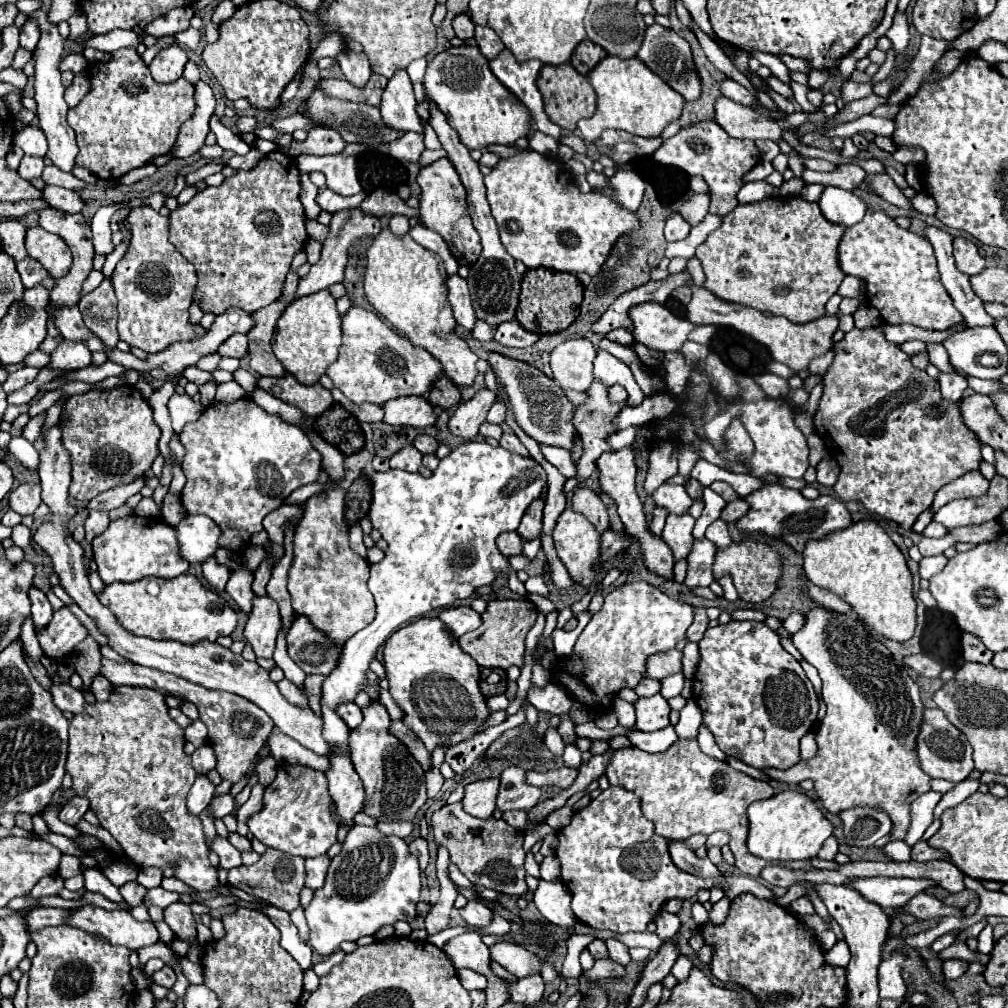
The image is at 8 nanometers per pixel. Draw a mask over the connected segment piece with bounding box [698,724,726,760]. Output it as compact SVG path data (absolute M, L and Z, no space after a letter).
M704 724L700 726L700 732L698 732L698 744L702 748L702 752L706 752L708 756L712 758L718 758L718 760L726 760L726 754L720 750L720 746L712 740L712 732L708 732L708 728L704 728Z

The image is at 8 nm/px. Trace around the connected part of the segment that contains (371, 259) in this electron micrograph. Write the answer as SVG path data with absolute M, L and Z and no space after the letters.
M384 228L368 248L364 290L374 310L382 314L414 346L428 350L442 364L444 374L458 388L474 384L474 378L478 374L478 356L460 336L452 332L456 328L456 320L448 304L446 271L438 254L422 248L408 234L398 238L388 228Z

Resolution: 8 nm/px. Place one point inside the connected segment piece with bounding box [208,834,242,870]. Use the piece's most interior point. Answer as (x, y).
(229, 857)

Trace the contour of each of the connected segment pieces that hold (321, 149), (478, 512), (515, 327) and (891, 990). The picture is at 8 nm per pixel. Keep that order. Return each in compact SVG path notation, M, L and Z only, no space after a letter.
M316 126L308 132L308 138L304 142L292 142L290 148L286 148L284 152L290 156L298 156L302 152L312 152L316 156L324 156L324 154L340 154L344 150L344 140L338 136L336 130L332 128L324 128L324 126Z
M468 442L468 444L458 446L444 460L440 460L440 466L434 470L430 478L424 478L420 474L410 474L404 470L376 472L372 468L364 468L362 476L368 476L368 480L372 480L372 504L368 512L372 528L378 530L382 538L388 542L384 560L370 568L370 580L368 580L368 588L376 598L376 618L372 620L372 624L356 632L356 636L352 636L352 640L344 644L340 662L332 670L332 674L324 680L322 696L320 696L324 740L330 746L330 766L324 774L328 780L330 796L336 802L338 816L348 826L352 826L352 816L362 810L364 788L362 788L360 778L356 776L356 770L352 768L352 758L350 758L350 748L348 748L350 728L338 716L336 708L348 700L354 700L358 692L366 690L366 684L368 684L366 674L368 674L370 662L376 658L380 644L384 644L400 626L416 620L424 612L430 612L436 608L448 608L456 604L458 600L472 596L478 586L490 584L496 572L508 572L510 589L520 596L526 595L524 583L517 578L516 572L508 568L508 558L500 554L500 550L496 548L496 538L502 532L518 528L520 518L524 516L526 508L530 506L532 500L536 500L542 494L542 486L546 482L546 472L536 460L522 458L514 452L504 450L502 446L494 448L488 442Z
M512 320L512 322L506 322L506 324L498 324L496 330L494 330L494 338L504 346L526 348L526 346L532 346L540 336L524 330L516 320Z
M892 952L888 958L882 960L878 968L878 982L880 982L880 998L902 1000L906 994L906 984L902 978L902 966L906 964L906 952Z

